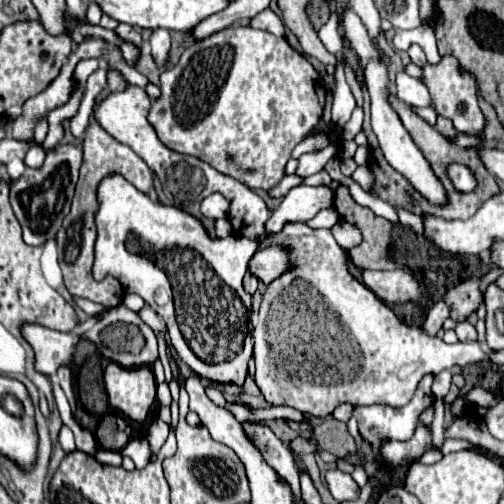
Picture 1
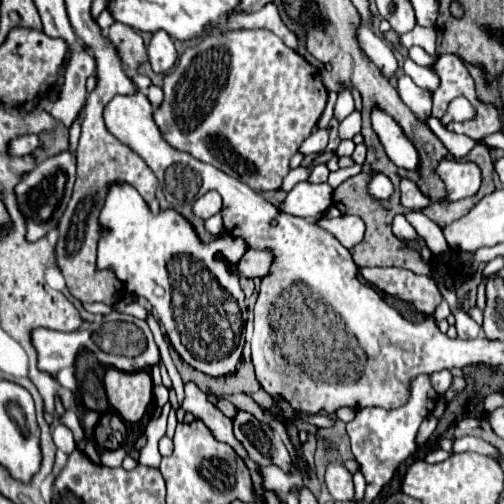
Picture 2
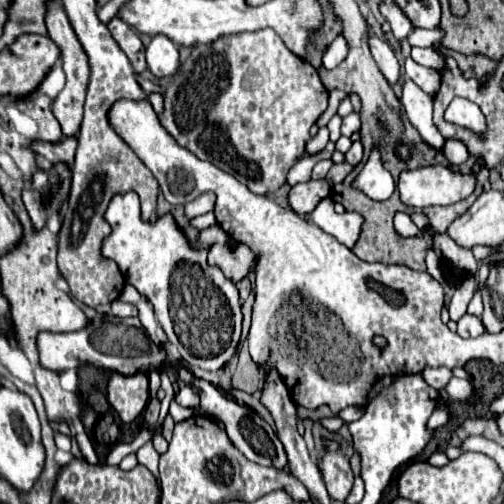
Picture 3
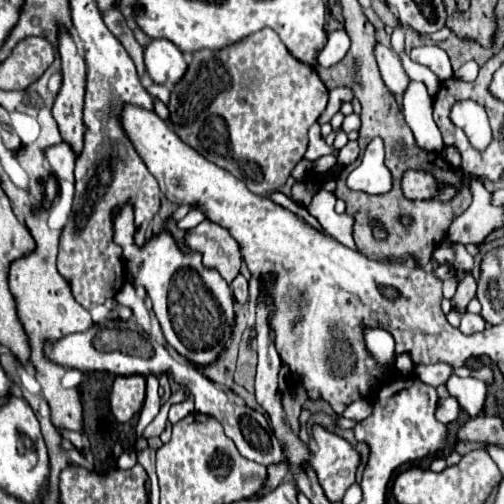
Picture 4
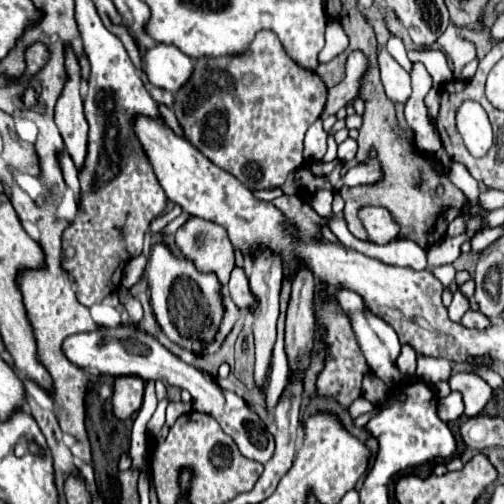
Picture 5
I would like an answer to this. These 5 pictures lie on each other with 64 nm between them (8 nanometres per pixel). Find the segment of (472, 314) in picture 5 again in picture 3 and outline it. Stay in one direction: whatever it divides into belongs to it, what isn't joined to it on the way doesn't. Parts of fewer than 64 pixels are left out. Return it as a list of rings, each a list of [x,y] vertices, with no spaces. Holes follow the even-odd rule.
[[[464,314],[460,320],[458,320],[458,334],[462,338],[472,338],[472,336],[480,336],[484,332],[484,324],[478,316],[472,316],[472,314]]]

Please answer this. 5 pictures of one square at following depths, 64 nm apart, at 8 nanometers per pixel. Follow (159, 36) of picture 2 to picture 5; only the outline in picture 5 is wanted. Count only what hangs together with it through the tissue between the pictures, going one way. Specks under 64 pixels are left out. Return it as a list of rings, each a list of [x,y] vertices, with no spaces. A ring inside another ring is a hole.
[[[156,44],[144,54],[144,72],[148,80],[168,92],[178,92],[192,76],[194,62],[190,56],[170,44]]]

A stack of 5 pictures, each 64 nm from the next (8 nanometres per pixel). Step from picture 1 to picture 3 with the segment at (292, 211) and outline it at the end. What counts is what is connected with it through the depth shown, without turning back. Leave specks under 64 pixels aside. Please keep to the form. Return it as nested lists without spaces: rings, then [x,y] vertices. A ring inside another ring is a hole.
[[[308,180],[304,184],[292,186],[290,196],[288,196],[288,204],[298,214],[310,214],[322,198],[330,196],[330,190],[332,188],[326,180]]]

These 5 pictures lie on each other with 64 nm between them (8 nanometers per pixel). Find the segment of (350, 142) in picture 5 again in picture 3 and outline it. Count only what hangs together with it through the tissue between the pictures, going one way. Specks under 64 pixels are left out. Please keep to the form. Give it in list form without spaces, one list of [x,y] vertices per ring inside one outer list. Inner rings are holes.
[[[352,142],[350,150],[348,150],[344,156],[346,156],[346,162],[348,162],[348,164],[356,166],[356,164],[362,160],[362,144],[360,144],[360,142]]]

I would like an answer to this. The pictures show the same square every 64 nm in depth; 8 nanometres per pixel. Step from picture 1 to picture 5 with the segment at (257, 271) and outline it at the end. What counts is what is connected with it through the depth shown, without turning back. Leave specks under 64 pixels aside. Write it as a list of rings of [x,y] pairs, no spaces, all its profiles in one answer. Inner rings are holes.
[[[192,216],[174,236],[186,260],[192,260],[200,272],[212,272],[222,284],[228,284],[234,268],[234,246],[222,226]]]

